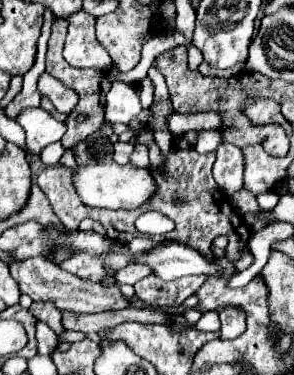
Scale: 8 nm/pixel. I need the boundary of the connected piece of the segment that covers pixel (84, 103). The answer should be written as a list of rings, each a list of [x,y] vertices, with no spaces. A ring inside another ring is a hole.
[[[56,18],[53,21],[53,27],[51,27],[51,37],[49,37],[49,49],[47,49],[47,73],[51,73],[53,77],[57,77],[61,83],[65,83],[65,85],[69,85],[69,87],[75,87],[77,89],[77,93],[79,93],[79,103],[77,103],[77,111],[71,111],[69,113],[69,117],[67,117],[67,121],[65,121],[65,125],[67,125],[67,133],[63,135],[63,139],[61,139],[61,143],[63,143],[63,147],[73,147],[75,143],[79,143],[79,141],[83,141],[85,137],[89,137],[89,135],[93,135],[99,127],[101,127],[101,123],[103,123],[103,107],[105,107],[105,95],[107,95],[107,89],[111,87],[111,83],[107,81],[107,77],[97,77],[97,71],[93,71],[93,69],[75,69],[75,67],[71,67],[71,65],[67,65],[67,61],[63,59],[63,55],[61,55],[61,49],[64,47],[65,39],[67,36],[67,28],[68,23],[66,19]],[[81,113],[85,113],[89,119],[87,121],[83,121],[83,123],[79,123],[79,121],[75,121],[75,117],[77,115],[81,115]]]

